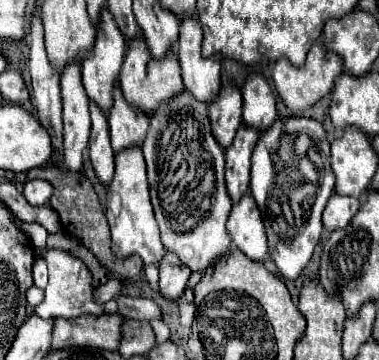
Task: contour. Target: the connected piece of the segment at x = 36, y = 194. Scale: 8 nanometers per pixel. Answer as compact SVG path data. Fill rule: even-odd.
M30 180L24 184L24 198L32 206L44 206L52 196L52 186L48 180Z

